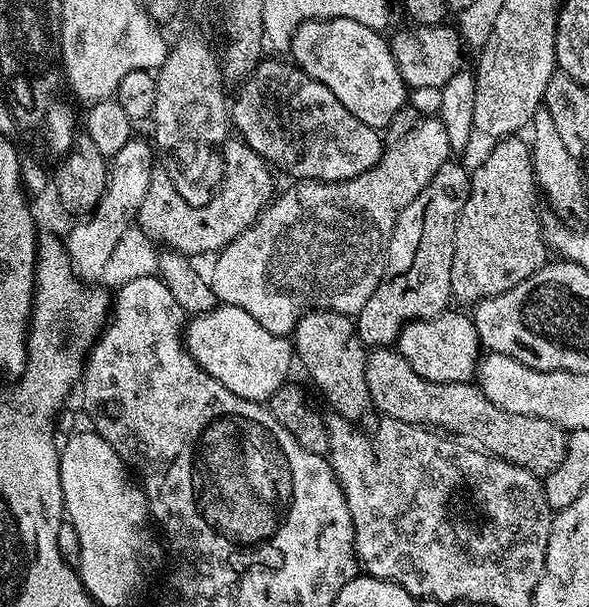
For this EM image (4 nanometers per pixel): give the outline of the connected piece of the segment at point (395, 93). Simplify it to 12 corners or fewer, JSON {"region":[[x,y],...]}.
{"region":[[305,21],[289,56],[383,130],[409,95],[388,37]]}

